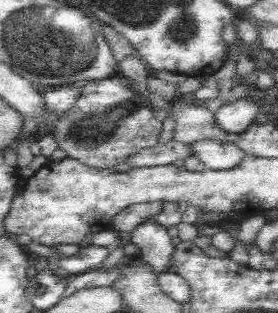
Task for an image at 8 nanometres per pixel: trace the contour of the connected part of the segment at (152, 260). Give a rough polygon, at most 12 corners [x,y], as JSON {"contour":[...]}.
{"contour":[[155,218],[129,233],[139,258],[155,272],[172,269],[167,227]]}

